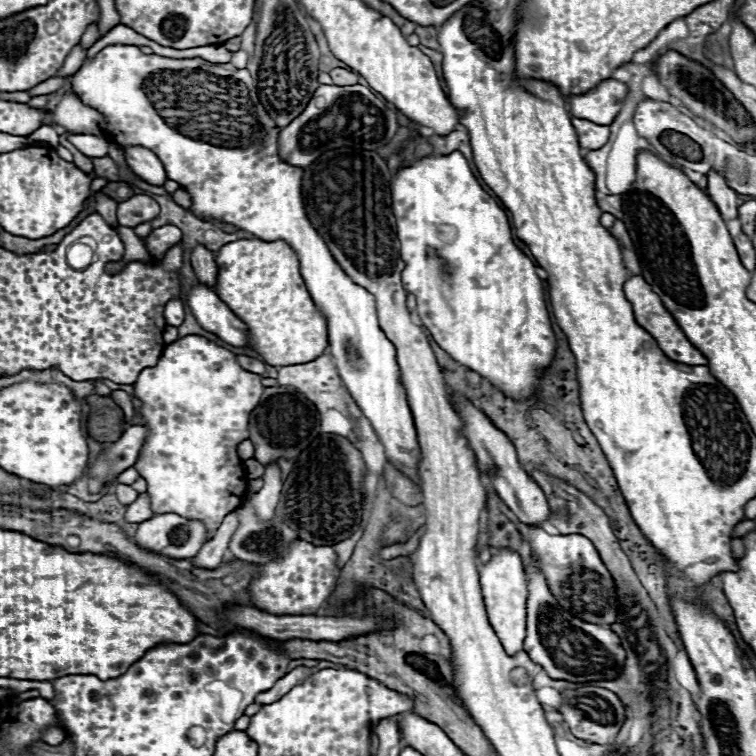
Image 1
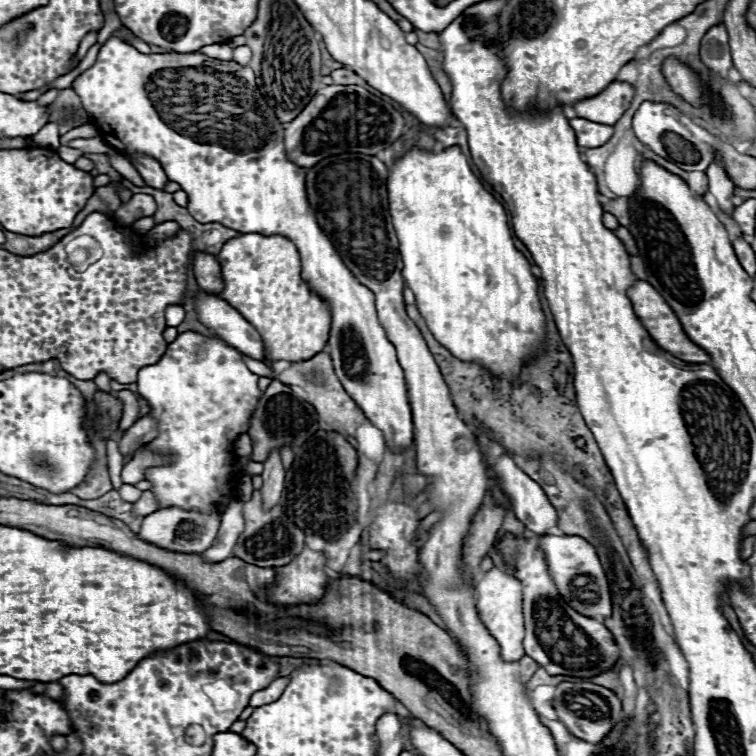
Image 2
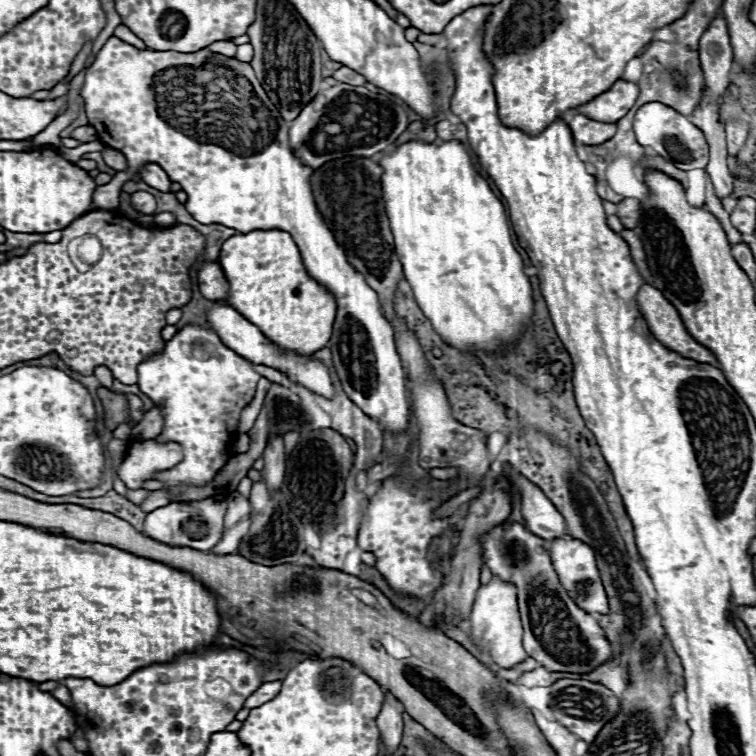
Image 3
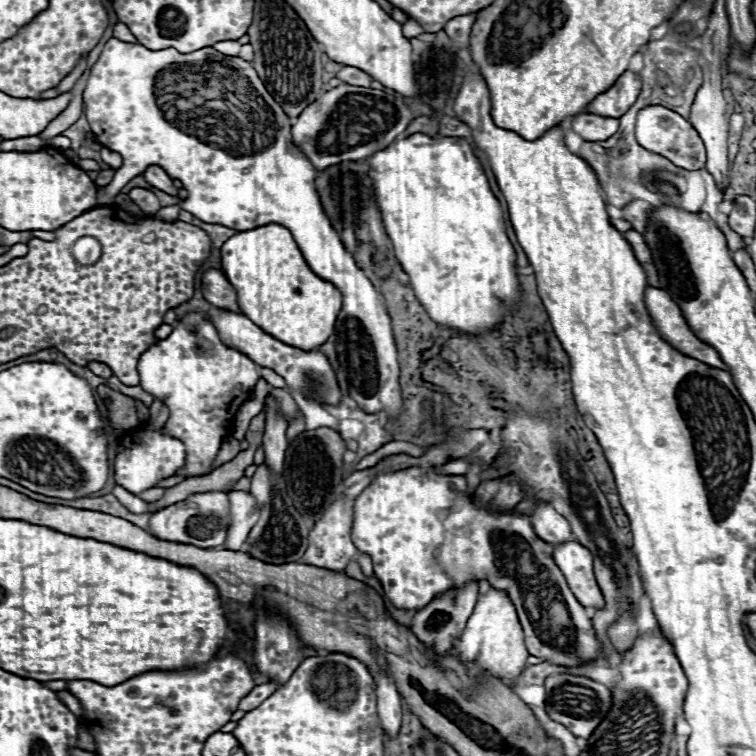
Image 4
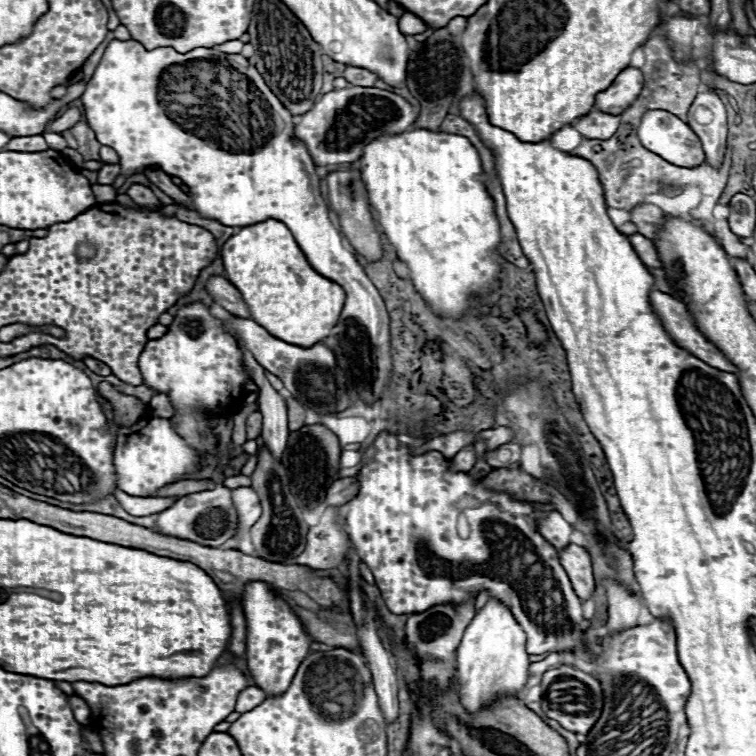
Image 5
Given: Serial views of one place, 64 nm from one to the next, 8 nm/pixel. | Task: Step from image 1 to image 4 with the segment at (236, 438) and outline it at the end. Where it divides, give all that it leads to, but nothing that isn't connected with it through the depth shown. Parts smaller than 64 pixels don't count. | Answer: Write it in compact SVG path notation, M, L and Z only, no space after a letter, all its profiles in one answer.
M188 312L174 324L168 338L158 340L140 356L138 372L140 386L170 408L168 434L186 444L186 466L178 470L178 476L208 474L226 438L228 420L232 426L232 418L250 398L260 378L256 364L242 352L226 346L204 314Z

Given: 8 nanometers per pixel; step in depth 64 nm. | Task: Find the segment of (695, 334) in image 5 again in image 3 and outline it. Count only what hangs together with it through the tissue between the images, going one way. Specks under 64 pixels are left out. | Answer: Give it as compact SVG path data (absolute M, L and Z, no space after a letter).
M644 284L638 292L638 306L642 310L642 316L646 318L650 332L670 350L682 354L684 358L706 362L706 364L718 364L714 354L698 344L688 330L682 324L682 318L678 310L664 298L660 290L656 290L650 284Z

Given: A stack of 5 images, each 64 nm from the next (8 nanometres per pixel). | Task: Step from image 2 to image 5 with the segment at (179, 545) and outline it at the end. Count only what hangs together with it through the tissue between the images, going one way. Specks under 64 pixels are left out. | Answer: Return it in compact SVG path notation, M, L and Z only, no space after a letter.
M216 486L214 490L204 490L204 492L182 496L174 506L158 514L156 526L160 534L188 538L202 546L220 546L226 540L230 540L238 528L238 514L232 504L232 490L224 486Z

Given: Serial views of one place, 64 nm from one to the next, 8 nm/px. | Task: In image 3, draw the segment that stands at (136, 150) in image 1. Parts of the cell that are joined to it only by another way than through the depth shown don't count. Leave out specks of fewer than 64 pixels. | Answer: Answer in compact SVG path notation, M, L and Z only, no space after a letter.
M146 164L142 170L140 170L140 176L142 176L142 180L148 184L148 186L152 186L152 188L156 188L156 190L160 190L160 192L170 192L170 178L168 178L168 174L158 166L158 164Z

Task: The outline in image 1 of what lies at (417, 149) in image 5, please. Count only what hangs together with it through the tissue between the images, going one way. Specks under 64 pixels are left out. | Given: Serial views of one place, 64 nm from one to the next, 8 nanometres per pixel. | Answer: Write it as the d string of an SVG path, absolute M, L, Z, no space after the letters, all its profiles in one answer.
M454 150L450 154L444 154L444 156L424 156L416 162L412 162L410 166L400 168L396 172L394 180L390 182L390 192L392 192L392 212L396 216L396 230L398 230L398 238L400 238L400 244L402 244L400 256L406 262L406 268L402 270L402 282L404 282L406 292L416 296L418 316L420 316L422 324L430 330L430 334L440 344L440 348L444 348L456 362L460 362L462 366L468 366L470 370L474 370L480 376L484 376L486 380L490 380L506 396L510 396L510 398L528 398L528 396L532 396L538 390L538 374L544 368L548 368L548 364L554 358L556 338L554 338L550 318L548 318L548 312L546 312L546 304L544 304L542 280L536 276L532 260L526 258L526 254L522 254L520 248L514 244L510 224L508 224L508 216L506 216L504 208L478 184L476 176L470 170L468 160L458 150Z

